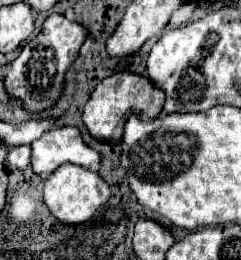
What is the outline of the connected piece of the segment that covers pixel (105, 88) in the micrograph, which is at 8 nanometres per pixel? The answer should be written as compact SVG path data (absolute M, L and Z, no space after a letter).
M118 72L118 74L108 76L106 80L102 80L96 86L96 90L92 92L90 100L84 106L82 120L92 138L116 144L122 140L124 124L126 124L128 116L136 114L142 120L150 122L162 112L162 106L164 106L164 92L154 88L146 76L138 76L132 72Z

